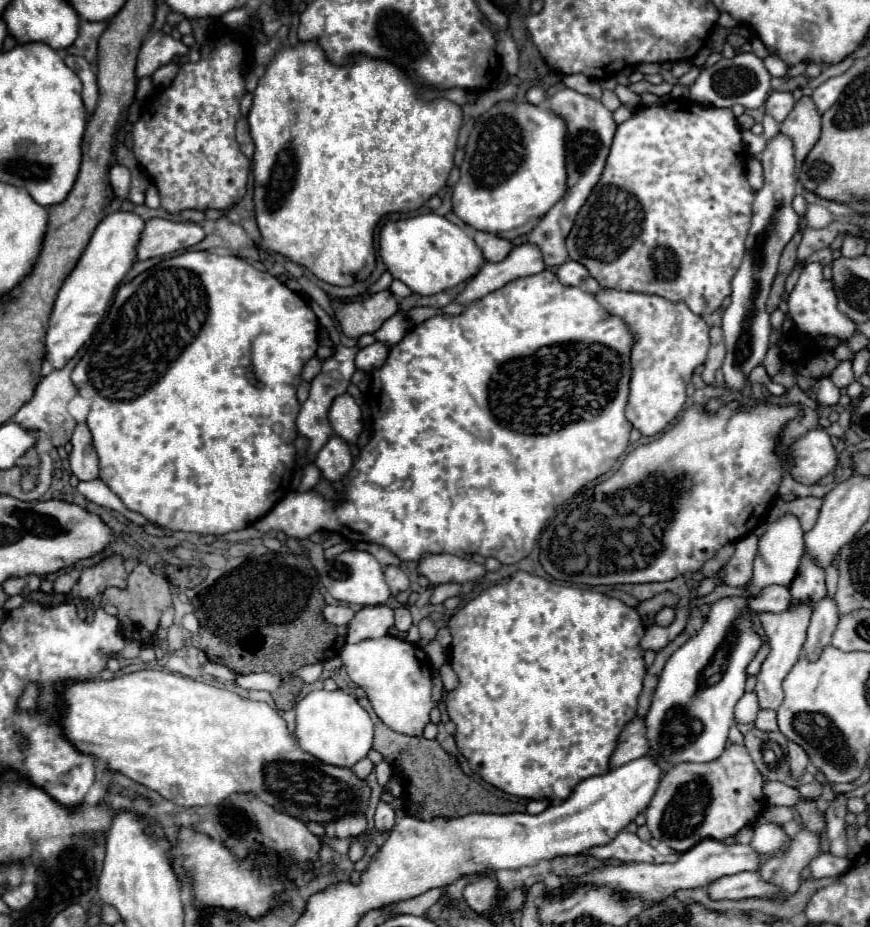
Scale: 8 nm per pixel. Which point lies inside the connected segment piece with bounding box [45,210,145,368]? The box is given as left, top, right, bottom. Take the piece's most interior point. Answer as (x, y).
(82, 301)

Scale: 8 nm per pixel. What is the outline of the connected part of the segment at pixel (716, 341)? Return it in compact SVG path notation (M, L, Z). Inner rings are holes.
M711 328L709 338L711 338L711 348L709 348L707 360L703 364L703 382L705 384L715 384L715 372L721 368L721 364L725 360L723 330L721 328Z

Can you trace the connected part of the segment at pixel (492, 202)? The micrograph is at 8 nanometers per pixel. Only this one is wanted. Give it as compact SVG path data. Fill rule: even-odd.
M501 100L491 106L485 114L475 118L475 126L469 134L465 158L459 166L461 178L453 186L453 212L473 230L489 232L505 240L529 234L567 190L567 168L563 168L563 160L567 158L567 152L563 152L565 134L567 126L563 118L545 106L517 100Z

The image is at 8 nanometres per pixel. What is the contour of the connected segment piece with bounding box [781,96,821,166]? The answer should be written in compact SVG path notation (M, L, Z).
M801 96L791 114L781 122L781 132L793 138L797 166L805 160L807 152L815 146L821 132L821 114L811 96Z

